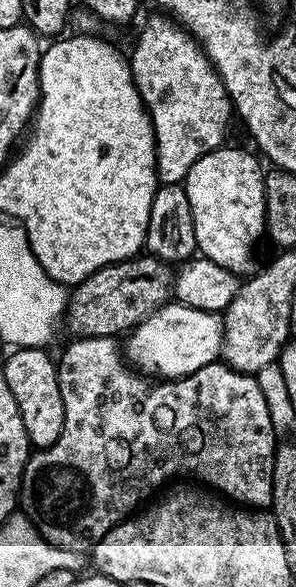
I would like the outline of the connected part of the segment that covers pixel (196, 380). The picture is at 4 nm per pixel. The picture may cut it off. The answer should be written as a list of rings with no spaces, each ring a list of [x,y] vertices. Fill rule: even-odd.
[[[78,337],[69,340],[64,354],[58,357],[56,374],[58,375],[58,387],[62,391],[62,403],[64,404],[64,422],[62,423],[62,435],[50,447],[36,449],[24,464],[24,476],[20,479],[19,508],[24,516],[32,520],[32,526],[40,532],[52,545],[63,549],[77,551],[91,550],[96,542],[111,531],[119,521],[127,521],[149,500],[155,489],[163,490],[167,481],[175,477],[197,477],[197,482],[203,483],[209,490],[223,495],[236,503],[243,503],[248,507],[268,507],[272,503],[272,472],[276,462],[278,448],[278,432],[272,425],[270,410],[266,405],[266,398],[262,393],[257,378],[250,373],[240,373],[225,363],[213,363],[194,371],[189,377],[177,377],[175,379],[156,380],[141,375],[131,368],[125,354],[116,344],[114,337]]]

